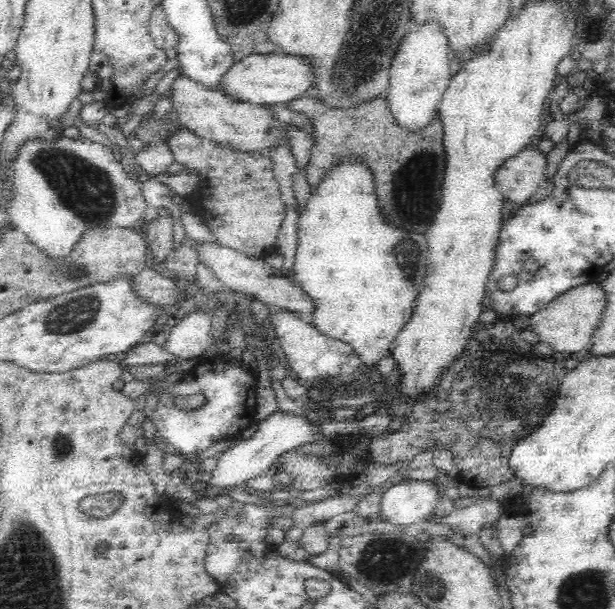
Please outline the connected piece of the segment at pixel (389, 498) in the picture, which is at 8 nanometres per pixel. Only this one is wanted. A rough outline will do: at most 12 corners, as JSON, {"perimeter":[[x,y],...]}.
{"perimeter":[[434,480],[394,484],[381,517],[424,522],[443,496]]}

